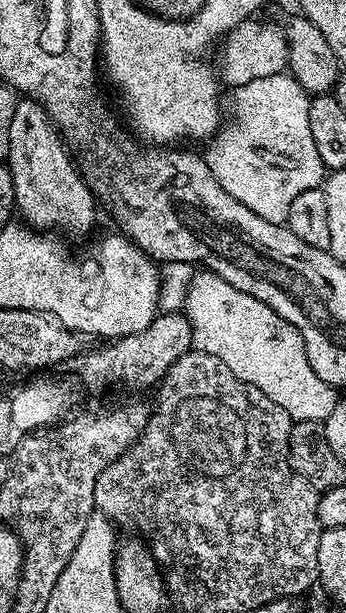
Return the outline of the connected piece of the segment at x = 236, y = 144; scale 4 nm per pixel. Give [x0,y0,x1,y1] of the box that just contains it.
[207,71,325,225]

